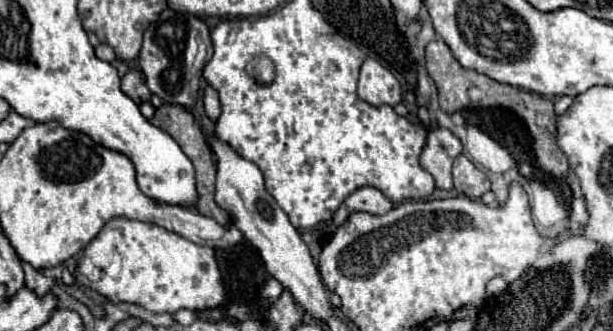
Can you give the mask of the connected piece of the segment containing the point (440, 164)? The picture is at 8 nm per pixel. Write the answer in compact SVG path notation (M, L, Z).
M434 128L428 132L428 142L420 156L420 164L428 170L436 186L442 190L452 190L452 162L462 152L462 142L444 128Z

